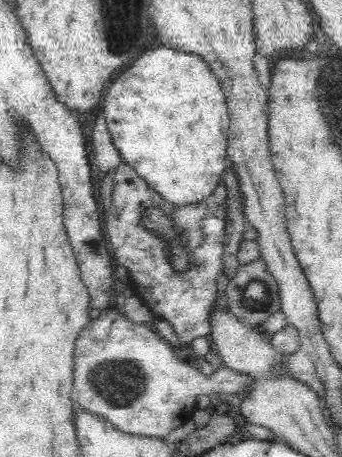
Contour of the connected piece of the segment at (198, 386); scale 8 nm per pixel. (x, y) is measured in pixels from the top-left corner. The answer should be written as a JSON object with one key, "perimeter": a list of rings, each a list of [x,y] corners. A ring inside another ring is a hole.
{"perimeter":[[[110,310],[103,311],[100,317],[91,320],[78,333],[73,352],[72,399],[75,406],[89,415],[102,419],[125,435],[164,438],[169,431],[181,427],[197,409],[197,397],[211,393],[241,393],[247,397],[249,389],[255,385],[255,377],[241,374],[225,366],[204,375],[198,367],[183,364],[178,360],[176,349],[158,336],[147,323],[138,324]]]}

